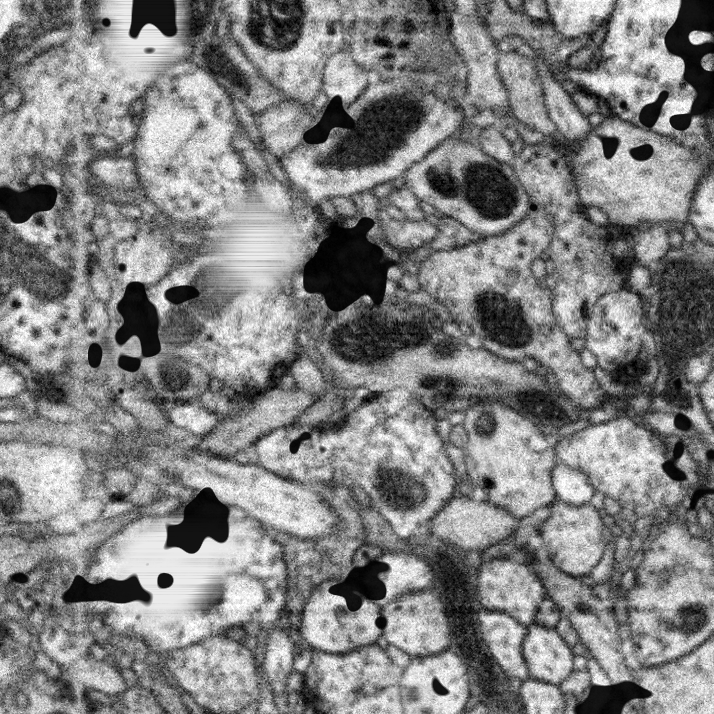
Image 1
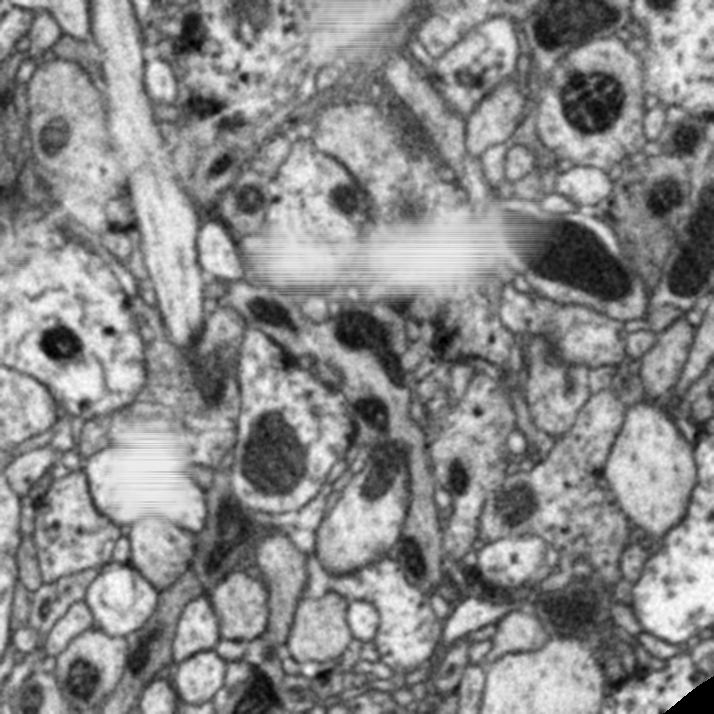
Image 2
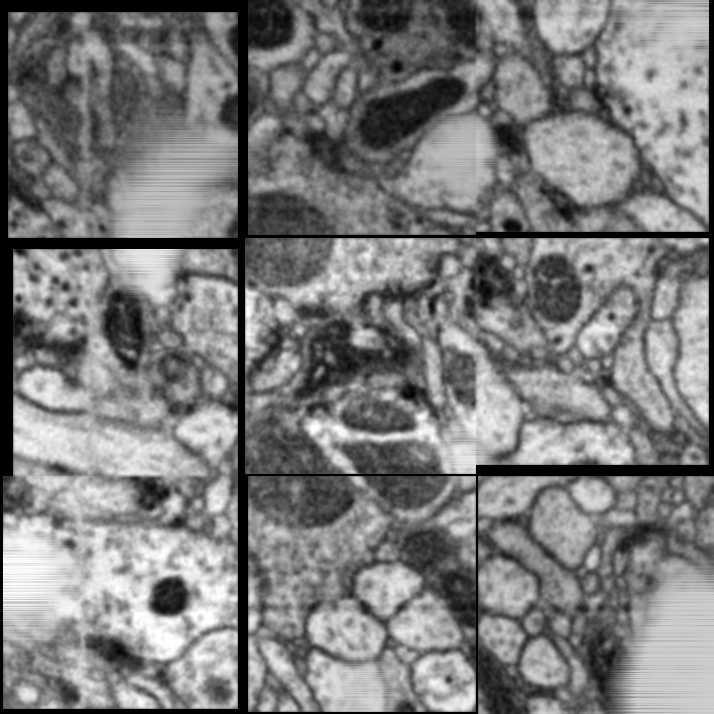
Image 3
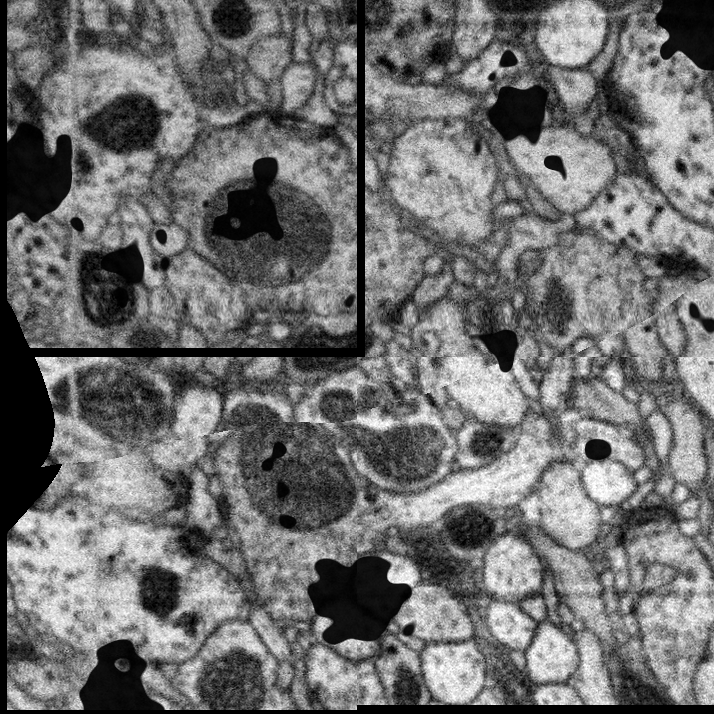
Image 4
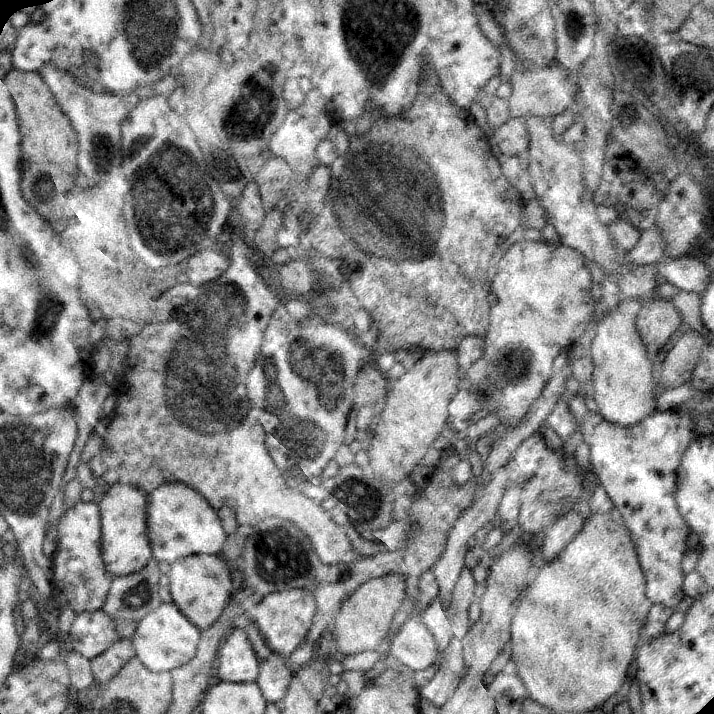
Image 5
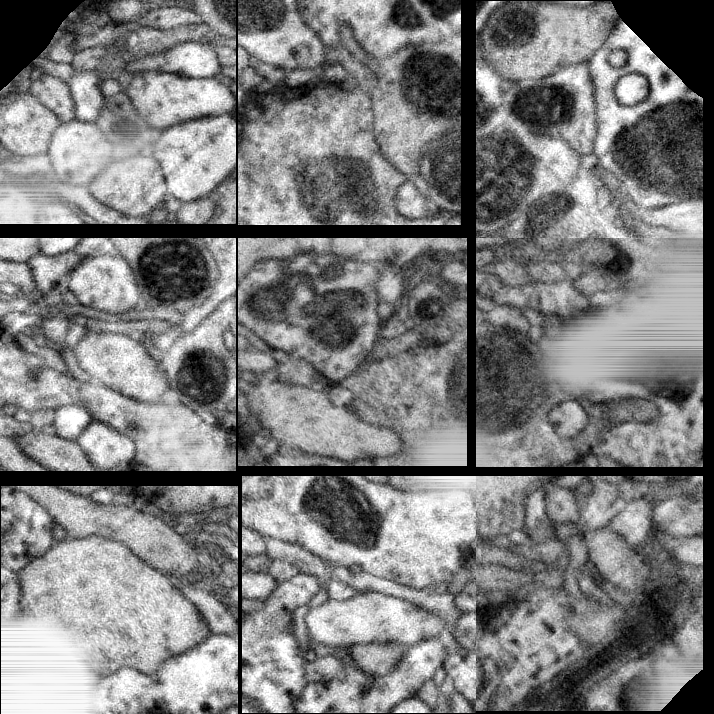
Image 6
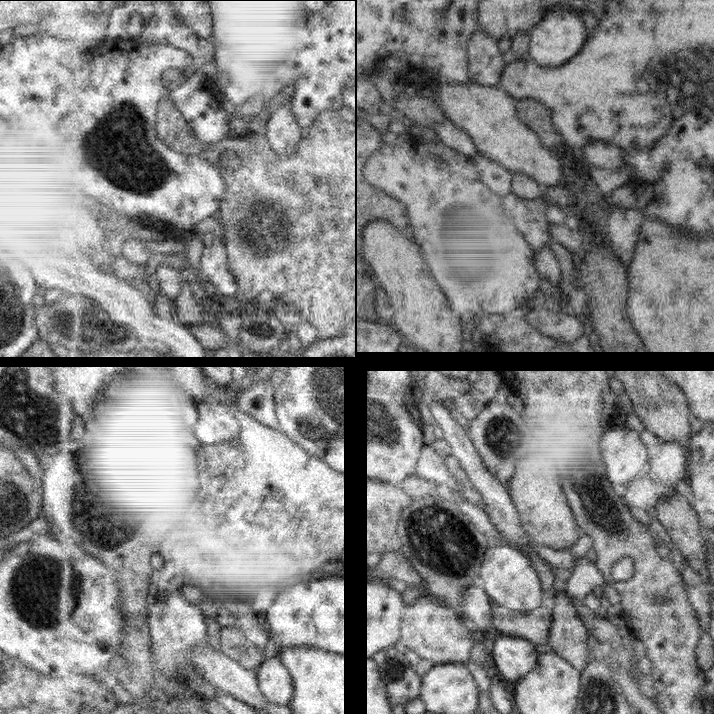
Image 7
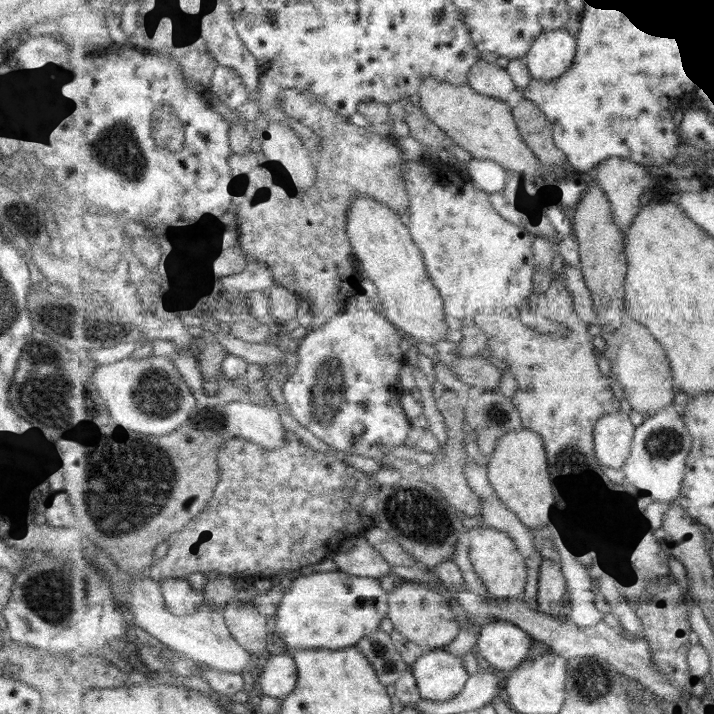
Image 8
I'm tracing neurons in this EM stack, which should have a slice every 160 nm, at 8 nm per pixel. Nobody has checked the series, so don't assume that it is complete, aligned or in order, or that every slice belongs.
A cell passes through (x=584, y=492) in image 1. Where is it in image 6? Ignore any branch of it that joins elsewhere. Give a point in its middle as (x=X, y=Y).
(x=69, y=422)

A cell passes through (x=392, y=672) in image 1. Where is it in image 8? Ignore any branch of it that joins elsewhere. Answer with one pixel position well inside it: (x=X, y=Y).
(x=280, y=678)

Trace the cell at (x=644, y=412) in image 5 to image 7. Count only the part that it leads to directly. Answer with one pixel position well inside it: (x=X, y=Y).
(x=490, y=116)

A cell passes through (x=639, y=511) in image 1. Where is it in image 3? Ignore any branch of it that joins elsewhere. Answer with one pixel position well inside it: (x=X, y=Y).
(x=548, y=446)

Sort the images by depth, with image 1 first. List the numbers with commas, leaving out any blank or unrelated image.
1, 2, 3, 4, 5, 6, 7, 8

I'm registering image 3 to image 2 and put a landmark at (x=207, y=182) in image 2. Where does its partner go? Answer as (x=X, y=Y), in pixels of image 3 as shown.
(x=141, y=402)

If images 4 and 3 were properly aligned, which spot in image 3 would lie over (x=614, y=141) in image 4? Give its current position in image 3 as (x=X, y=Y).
(x=613, y=131)

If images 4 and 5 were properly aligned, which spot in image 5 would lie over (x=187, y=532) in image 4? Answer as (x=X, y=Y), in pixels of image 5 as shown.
(x=104, y=336)

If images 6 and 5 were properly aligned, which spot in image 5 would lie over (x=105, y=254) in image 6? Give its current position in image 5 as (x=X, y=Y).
(x=260, y=614)

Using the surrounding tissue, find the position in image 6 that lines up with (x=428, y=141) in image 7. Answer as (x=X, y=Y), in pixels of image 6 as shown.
(x=444, y=561)

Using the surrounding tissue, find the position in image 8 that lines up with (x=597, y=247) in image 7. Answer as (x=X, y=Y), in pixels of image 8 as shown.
(x=598, y=253)

